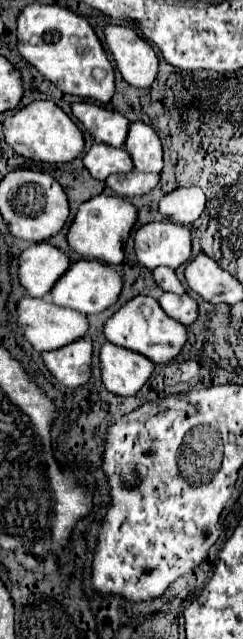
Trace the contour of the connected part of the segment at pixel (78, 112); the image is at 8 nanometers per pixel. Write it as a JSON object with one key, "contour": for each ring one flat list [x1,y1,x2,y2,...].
{"contour":[[76,102,72,104,72,114,98,142,120,148,128,136,128,120,118,112,110,112,90,102]]}

